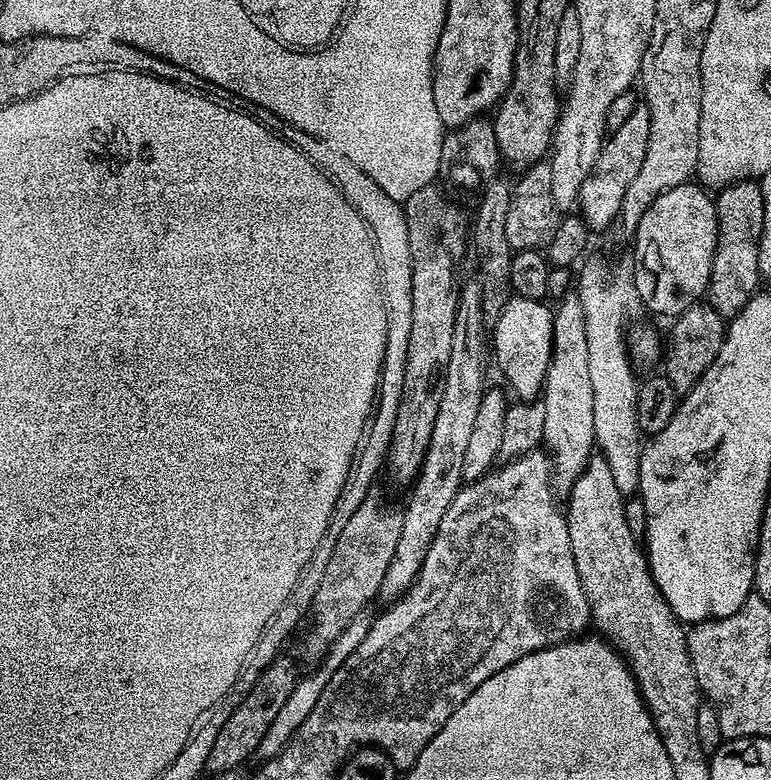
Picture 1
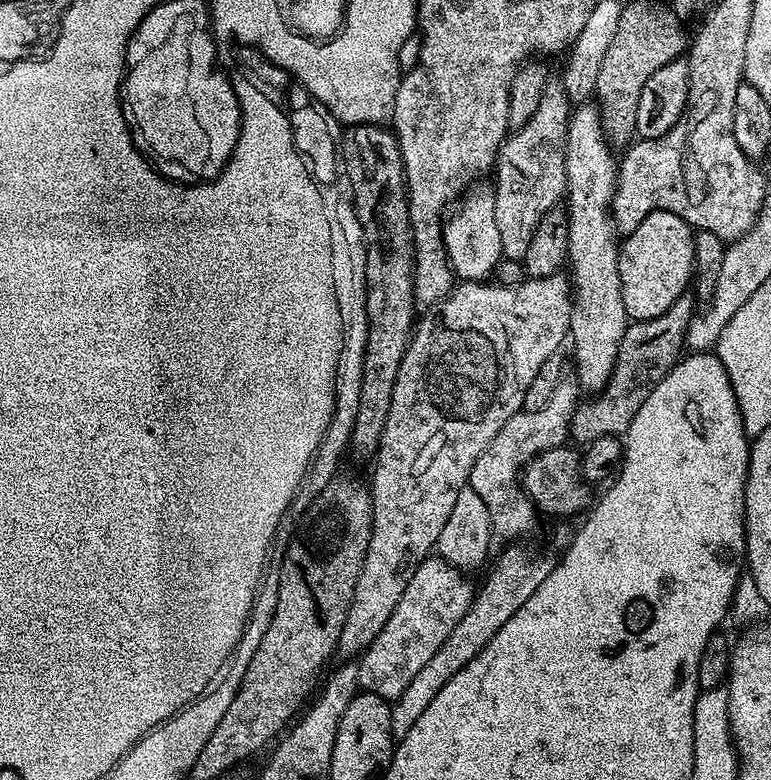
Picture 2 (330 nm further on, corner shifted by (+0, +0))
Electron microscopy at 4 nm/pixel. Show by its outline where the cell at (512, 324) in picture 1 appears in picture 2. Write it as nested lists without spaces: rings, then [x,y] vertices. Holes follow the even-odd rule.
[[[477,183],[459,197],[458,203],[451,209],[452,217],[450,212],[443,225],[444,249],[450,257],[452,271],[464,282],[487,281],[504,255],[496,221],[496,194],[491,183],[484,183]]]

